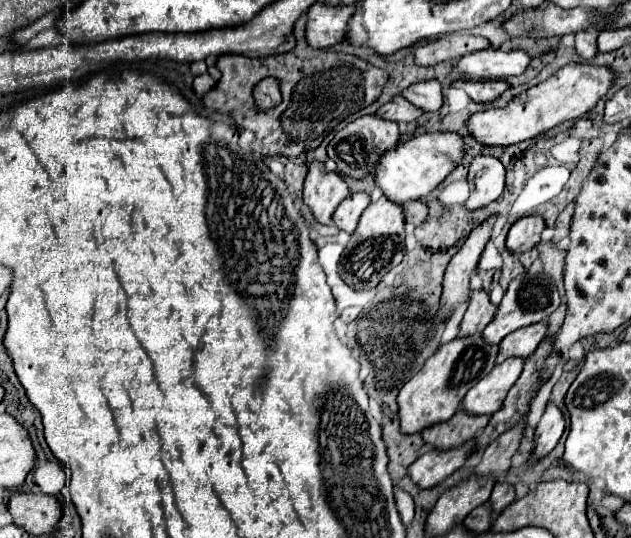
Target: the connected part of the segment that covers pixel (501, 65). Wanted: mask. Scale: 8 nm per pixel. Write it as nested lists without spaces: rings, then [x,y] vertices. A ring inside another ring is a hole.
[[[483,49],[459,57],[453,71],[469,79],[503,79],[509,75],[521,75],[529,61],[529,55],[523,51]]]

